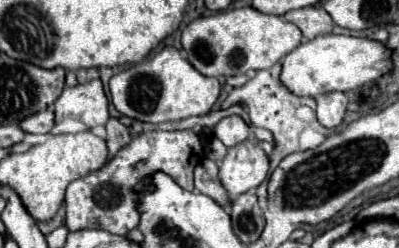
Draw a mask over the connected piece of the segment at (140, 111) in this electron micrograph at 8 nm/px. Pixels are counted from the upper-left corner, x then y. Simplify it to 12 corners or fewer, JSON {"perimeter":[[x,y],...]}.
{"perimeter":[[174,47],[110,79],[146,123],[206,115],[222,87]]}

